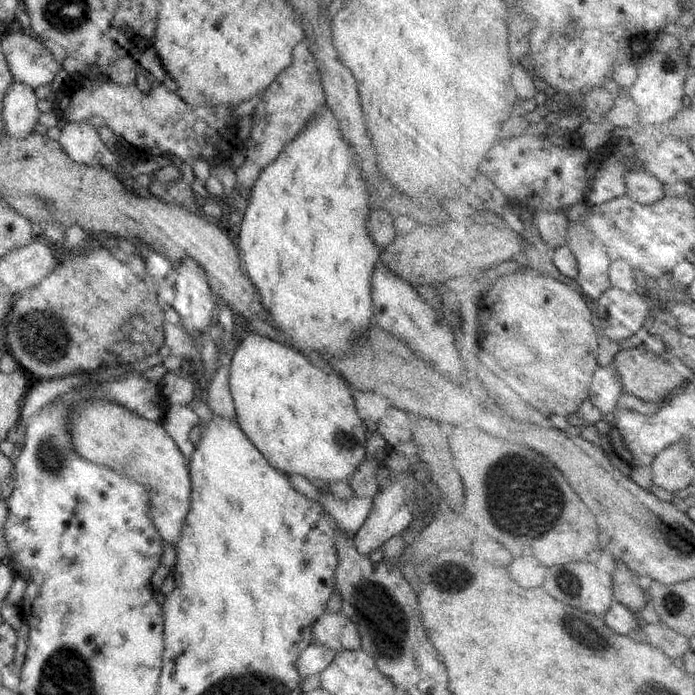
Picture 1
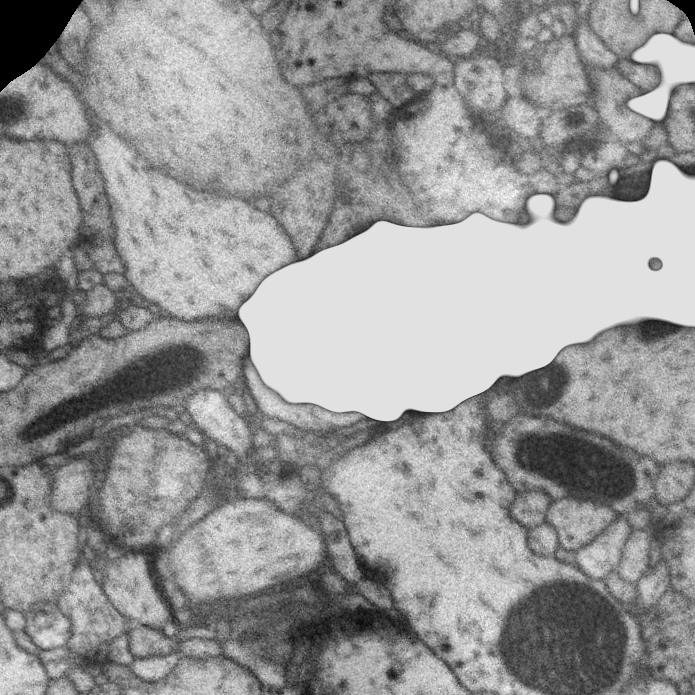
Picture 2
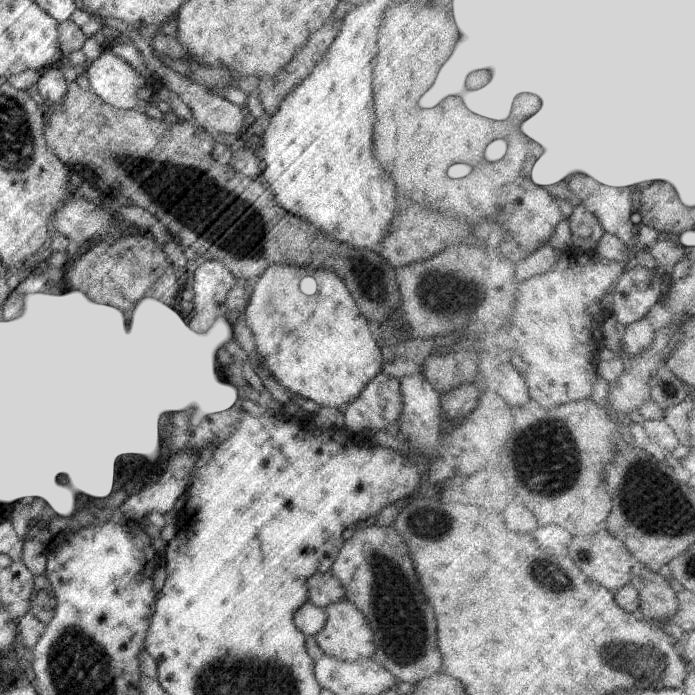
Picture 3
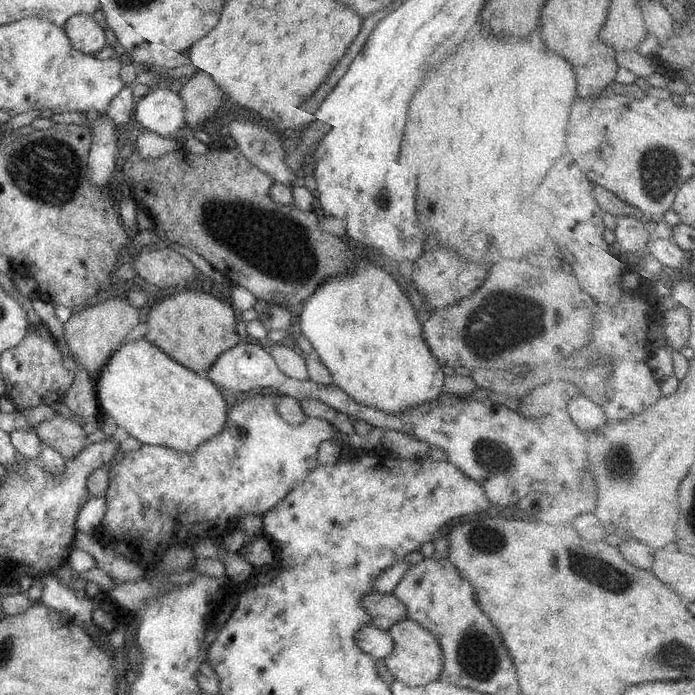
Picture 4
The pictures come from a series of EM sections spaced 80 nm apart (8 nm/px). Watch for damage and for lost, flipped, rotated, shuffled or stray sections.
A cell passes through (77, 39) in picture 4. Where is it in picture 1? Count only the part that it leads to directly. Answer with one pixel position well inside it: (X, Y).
(30, 64)

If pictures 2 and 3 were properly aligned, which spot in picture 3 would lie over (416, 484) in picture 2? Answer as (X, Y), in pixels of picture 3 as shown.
(281, 485)

